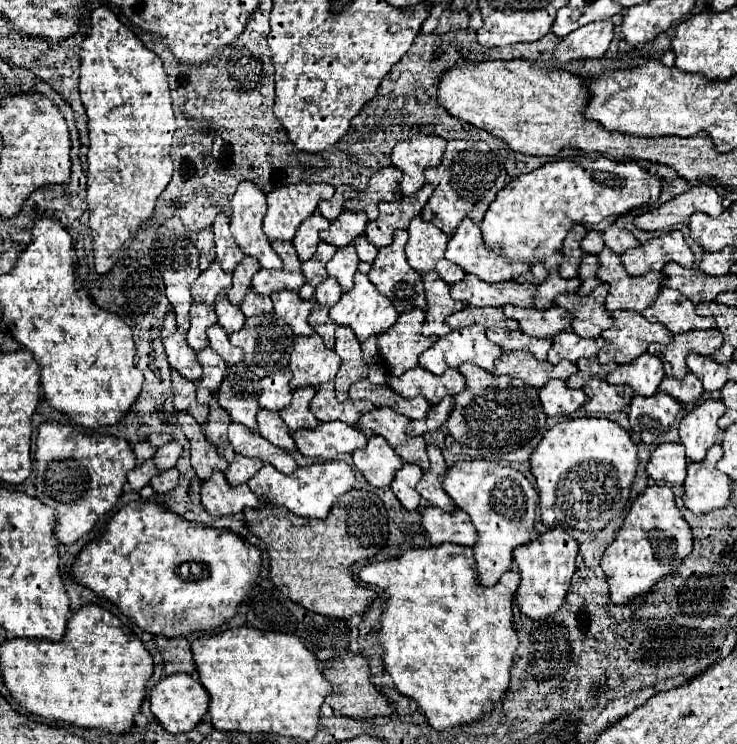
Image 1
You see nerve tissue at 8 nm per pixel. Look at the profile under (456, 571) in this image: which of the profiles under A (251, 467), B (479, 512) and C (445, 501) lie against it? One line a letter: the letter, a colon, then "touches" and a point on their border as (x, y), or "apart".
A: apart
B: touches (477, 572)
C: apart

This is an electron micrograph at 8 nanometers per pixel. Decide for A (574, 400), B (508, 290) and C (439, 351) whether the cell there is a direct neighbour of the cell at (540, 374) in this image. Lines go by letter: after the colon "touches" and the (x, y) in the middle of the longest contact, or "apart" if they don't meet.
A: touches (551, 380)
B: apart
C: touches (496, 360)

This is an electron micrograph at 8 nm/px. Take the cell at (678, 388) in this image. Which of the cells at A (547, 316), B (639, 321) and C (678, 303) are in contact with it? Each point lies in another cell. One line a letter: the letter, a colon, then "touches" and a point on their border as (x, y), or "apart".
A: apart
B: apart
C: apart

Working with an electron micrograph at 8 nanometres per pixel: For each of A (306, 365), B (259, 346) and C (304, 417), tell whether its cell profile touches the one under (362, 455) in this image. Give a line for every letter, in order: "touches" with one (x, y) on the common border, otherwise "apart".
A: apart
B: apart
C: apart

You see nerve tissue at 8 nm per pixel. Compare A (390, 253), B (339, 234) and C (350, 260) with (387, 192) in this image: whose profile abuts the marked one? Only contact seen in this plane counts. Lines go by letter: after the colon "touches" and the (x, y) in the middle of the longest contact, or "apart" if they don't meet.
A: apart
B: touches (359, 211)
C: apart

